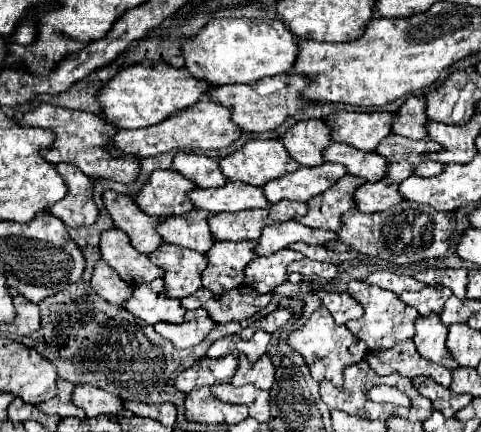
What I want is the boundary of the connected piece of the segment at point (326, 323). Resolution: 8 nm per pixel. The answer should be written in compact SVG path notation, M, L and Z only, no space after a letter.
M320 307L316 309L310 319L304 323L304 327L292 331L288 335L288 343L292 349L296 349L298 353L304 355L308 367L310 367L310 373L314 377L314 381L320 381L320 379L330 379L334 385L342 387L342 369L346 365L352 365L352 363L358 363L362 359L362 355L366 353L366 345L362 341L358 341L348 329L346 325L338 325L330 311L326 311L326 307Z

